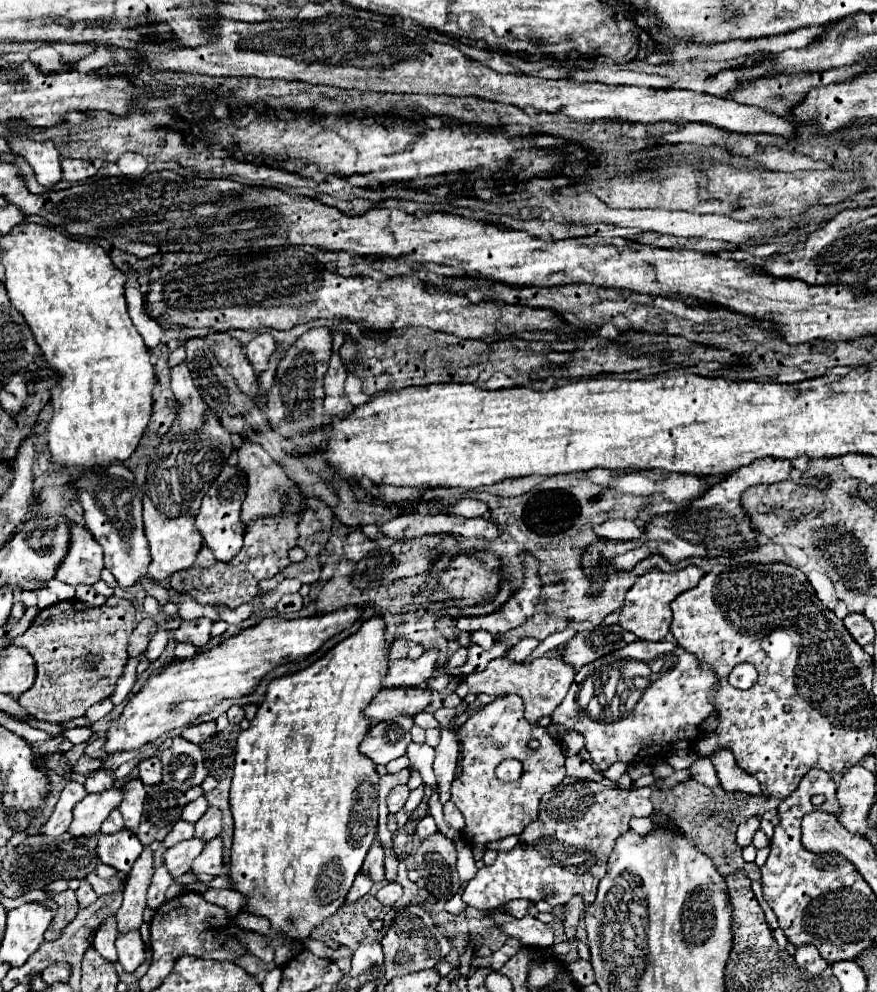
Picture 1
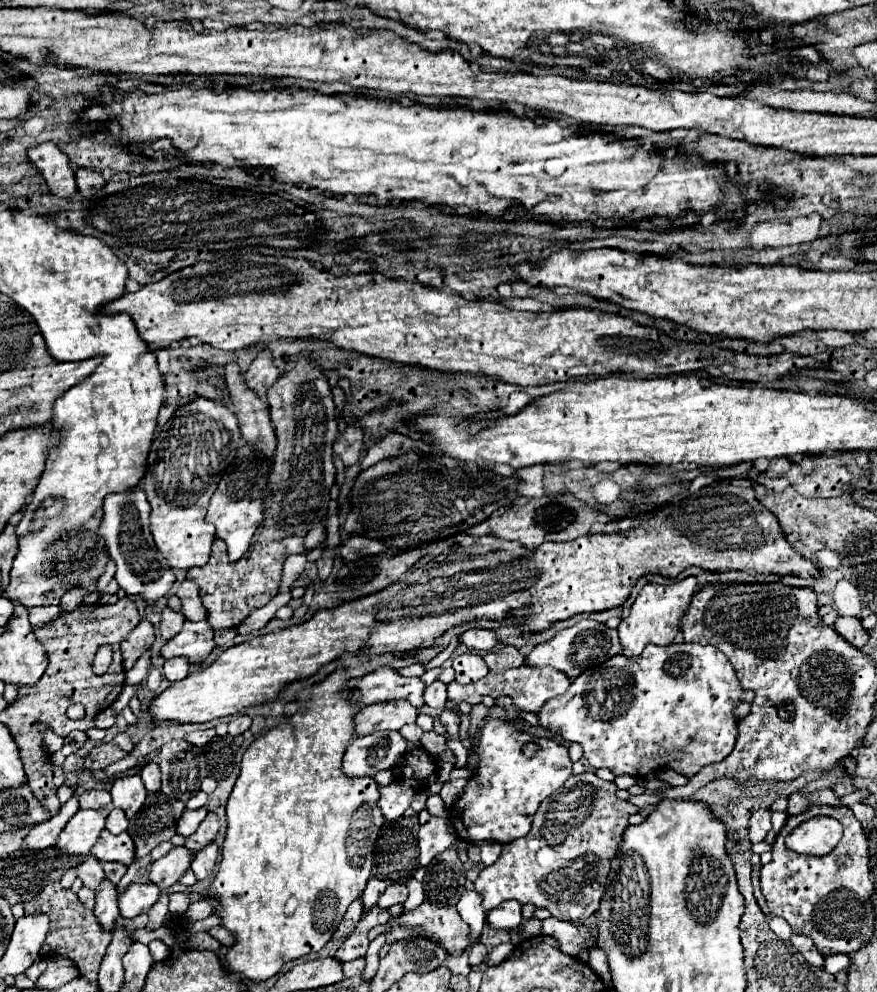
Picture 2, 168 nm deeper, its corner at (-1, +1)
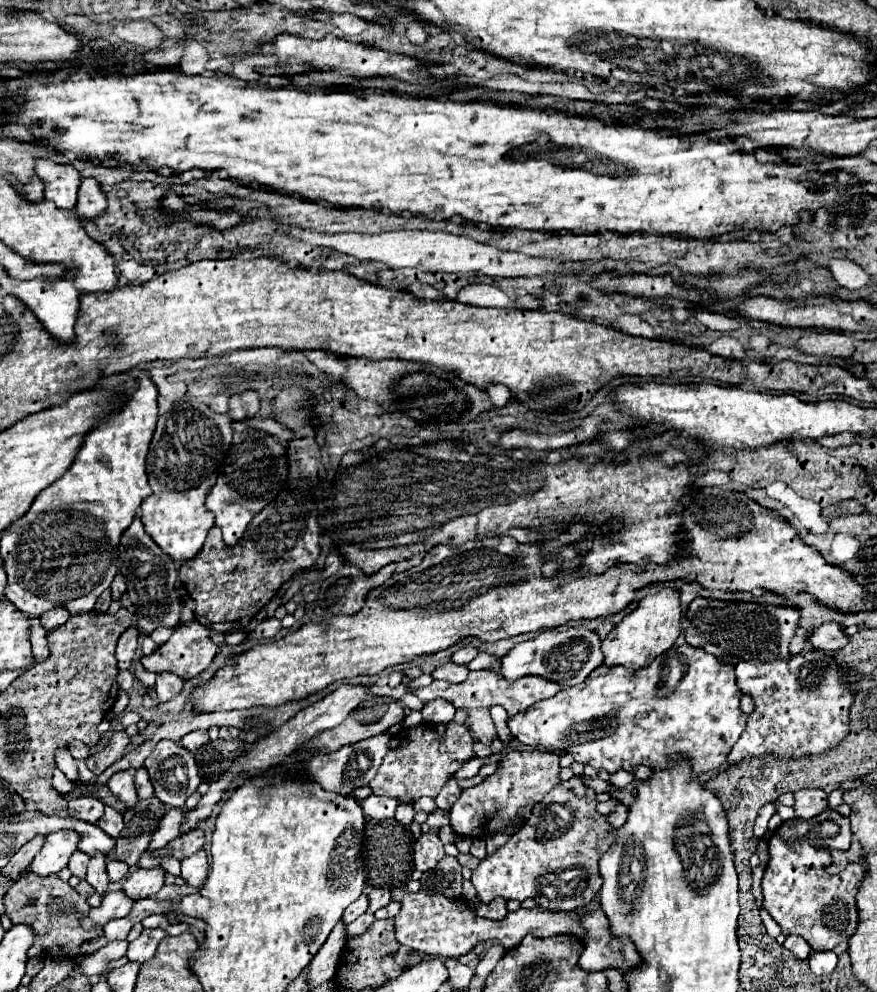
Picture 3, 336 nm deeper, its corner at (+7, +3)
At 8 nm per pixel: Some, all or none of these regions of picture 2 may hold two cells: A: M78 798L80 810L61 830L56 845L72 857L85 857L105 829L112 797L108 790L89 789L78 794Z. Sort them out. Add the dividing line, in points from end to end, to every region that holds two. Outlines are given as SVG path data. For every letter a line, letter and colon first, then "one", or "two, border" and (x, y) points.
A: two, border (108, 808), (94, 808), (80, 809)

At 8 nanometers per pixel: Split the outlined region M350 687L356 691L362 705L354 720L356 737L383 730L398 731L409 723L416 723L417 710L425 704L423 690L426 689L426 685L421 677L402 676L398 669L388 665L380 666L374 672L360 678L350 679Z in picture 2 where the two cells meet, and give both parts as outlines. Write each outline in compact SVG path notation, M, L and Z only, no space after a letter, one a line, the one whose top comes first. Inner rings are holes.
M383 665L380 668L361 676L350 679L350 687L356 691L360 705L367 706L377 702L404 699L412 706L423 706L423 690L425 682L421 677L405 677L398 669Z
M404 699L362 706L354 720L356 737L383 730L401 730L409 723L416 723L417 710L416 706Z

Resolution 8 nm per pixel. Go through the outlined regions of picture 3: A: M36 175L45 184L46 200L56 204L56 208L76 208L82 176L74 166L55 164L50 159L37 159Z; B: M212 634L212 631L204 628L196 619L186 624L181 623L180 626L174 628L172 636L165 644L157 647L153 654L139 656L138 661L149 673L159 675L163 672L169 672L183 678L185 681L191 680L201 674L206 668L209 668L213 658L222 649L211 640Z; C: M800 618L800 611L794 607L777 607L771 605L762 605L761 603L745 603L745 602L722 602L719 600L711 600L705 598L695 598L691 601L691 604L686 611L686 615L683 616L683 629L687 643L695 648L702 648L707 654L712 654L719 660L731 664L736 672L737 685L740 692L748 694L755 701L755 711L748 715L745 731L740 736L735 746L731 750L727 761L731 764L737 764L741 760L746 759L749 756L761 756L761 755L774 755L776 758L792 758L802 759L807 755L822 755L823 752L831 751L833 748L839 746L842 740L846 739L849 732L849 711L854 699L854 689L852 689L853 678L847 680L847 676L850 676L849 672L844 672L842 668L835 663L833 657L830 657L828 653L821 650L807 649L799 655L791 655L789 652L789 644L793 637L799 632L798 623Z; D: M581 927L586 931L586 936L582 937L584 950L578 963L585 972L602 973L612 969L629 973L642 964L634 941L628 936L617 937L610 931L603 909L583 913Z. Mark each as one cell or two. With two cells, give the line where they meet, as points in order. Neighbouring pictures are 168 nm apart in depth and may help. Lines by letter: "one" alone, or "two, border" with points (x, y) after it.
A: one
B: one
C: one
D: one

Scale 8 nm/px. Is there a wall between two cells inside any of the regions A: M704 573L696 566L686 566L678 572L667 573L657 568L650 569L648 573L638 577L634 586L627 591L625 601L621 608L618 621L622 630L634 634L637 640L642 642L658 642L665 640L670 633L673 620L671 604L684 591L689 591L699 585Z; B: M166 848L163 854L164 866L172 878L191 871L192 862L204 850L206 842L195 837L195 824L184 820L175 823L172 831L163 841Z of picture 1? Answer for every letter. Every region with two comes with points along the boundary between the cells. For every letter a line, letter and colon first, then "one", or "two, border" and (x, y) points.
A: one
B: two, border (194, 837), (181, 840), (166, 848)

